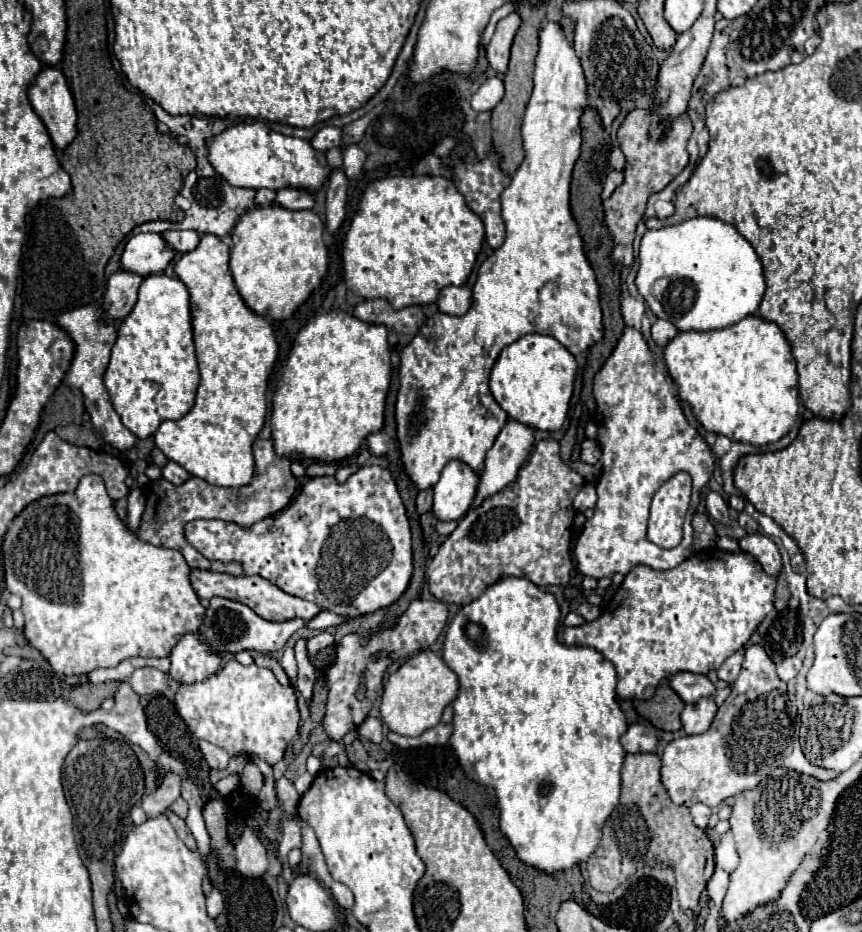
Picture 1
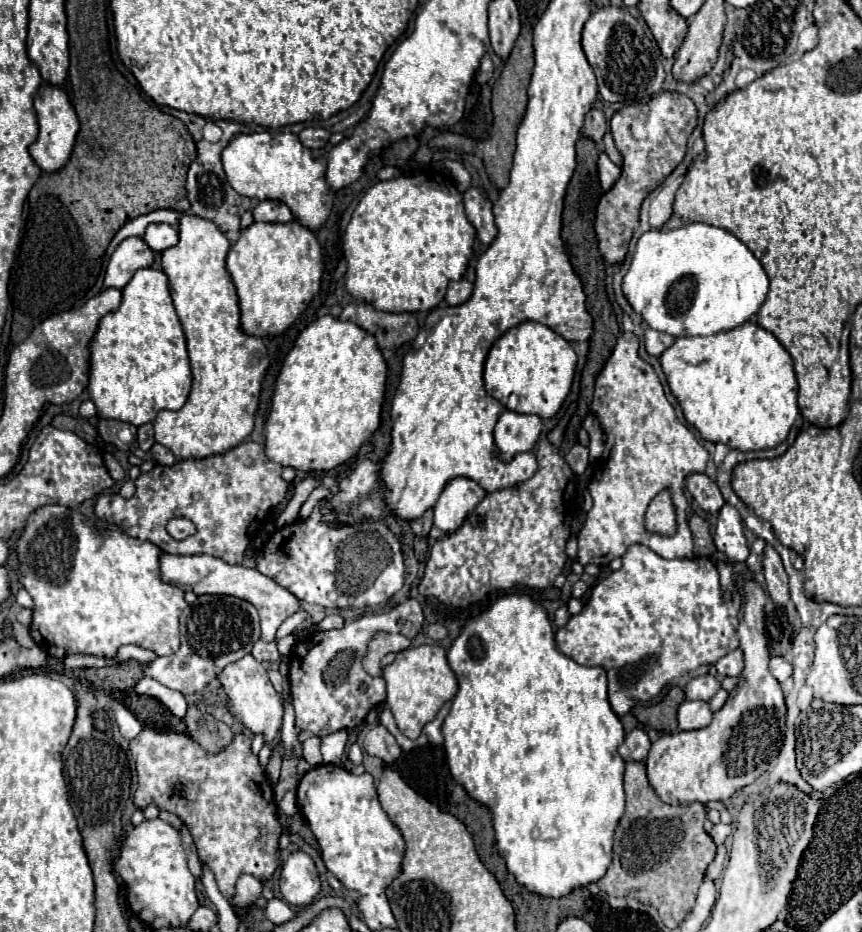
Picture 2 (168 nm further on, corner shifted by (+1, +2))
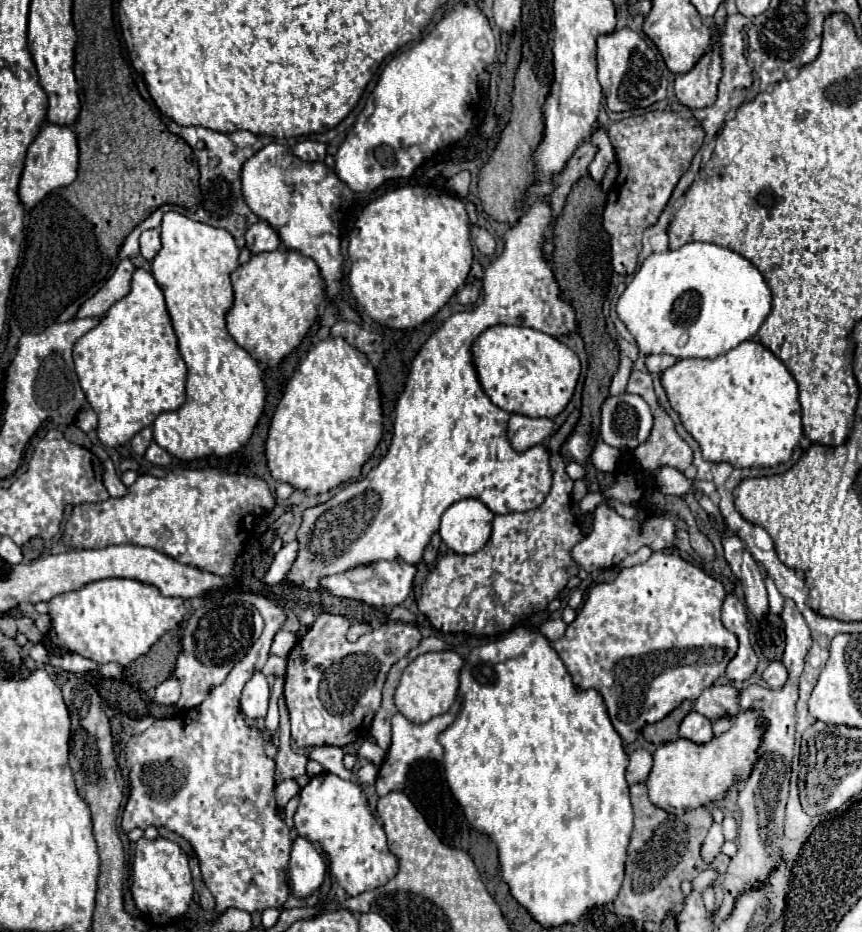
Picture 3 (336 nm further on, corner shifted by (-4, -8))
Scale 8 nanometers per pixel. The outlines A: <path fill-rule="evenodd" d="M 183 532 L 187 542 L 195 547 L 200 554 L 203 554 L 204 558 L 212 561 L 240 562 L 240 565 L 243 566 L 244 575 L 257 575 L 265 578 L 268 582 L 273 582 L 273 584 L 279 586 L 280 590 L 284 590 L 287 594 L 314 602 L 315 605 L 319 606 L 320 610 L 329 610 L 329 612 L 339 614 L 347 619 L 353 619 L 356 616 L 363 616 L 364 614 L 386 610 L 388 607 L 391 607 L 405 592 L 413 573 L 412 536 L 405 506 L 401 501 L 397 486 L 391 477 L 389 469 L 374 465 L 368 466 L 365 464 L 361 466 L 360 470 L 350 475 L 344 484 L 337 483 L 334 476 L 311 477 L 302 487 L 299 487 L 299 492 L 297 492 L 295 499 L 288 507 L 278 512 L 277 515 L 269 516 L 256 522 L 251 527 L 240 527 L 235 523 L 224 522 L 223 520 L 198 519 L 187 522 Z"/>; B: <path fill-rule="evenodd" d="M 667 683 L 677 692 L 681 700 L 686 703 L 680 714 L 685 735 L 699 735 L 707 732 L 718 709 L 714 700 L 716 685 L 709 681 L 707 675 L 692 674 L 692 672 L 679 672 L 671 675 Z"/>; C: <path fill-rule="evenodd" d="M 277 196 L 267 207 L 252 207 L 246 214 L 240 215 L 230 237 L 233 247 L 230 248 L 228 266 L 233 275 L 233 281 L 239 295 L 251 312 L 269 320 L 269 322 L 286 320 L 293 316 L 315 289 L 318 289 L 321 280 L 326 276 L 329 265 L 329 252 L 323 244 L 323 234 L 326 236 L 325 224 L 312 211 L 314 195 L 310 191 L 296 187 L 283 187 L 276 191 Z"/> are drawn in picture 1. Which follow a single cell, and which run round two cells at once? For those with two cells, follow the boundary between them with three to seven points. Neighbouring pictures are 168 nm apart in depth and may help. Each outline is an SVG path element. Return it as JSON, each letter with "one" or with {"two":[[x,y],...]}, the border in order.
{"A":"one","B":{"two":[[713,697],[701,697],[697,701],[686,704]]},"C":{"two":[[273,203],[276,202],[291,210],[311,210]]}}

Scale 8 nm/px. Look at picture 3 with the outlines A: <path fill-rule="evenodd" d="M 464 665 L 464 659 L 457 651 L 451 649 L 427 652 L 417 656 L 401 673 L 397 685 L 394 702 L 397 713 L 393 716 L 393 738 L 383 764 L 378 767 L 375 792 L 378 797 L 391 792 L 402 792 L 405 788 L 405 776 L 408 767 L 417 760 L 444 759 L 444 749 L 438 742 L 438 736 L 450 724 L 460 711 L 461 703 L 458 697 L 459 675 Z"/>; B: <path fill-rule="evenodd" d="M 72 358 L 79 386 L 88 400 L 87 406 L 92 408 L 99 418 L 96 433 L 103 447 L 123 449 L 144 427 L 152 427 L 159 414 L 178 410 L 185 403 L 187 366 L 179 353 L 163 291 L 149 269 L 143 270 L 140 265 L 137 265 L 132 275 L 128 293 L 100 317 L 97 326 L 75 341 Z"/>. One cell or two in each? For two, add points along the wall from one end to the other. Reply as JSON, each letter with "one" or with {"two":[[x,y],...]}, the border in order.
{"A":{"two":[[458,697],[446,711],[421,722],[411,721],[397,711]]},"B":"one"}

